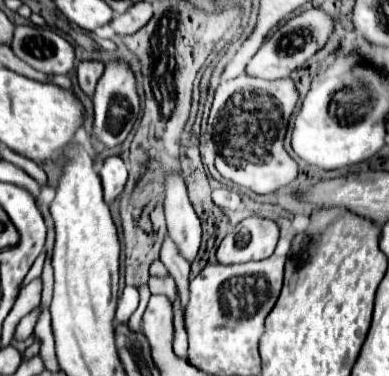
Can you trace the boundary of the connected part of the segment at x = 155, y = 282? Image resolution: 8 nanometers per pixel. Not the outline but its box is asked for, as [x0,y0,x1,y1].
[150,275,176,301]

